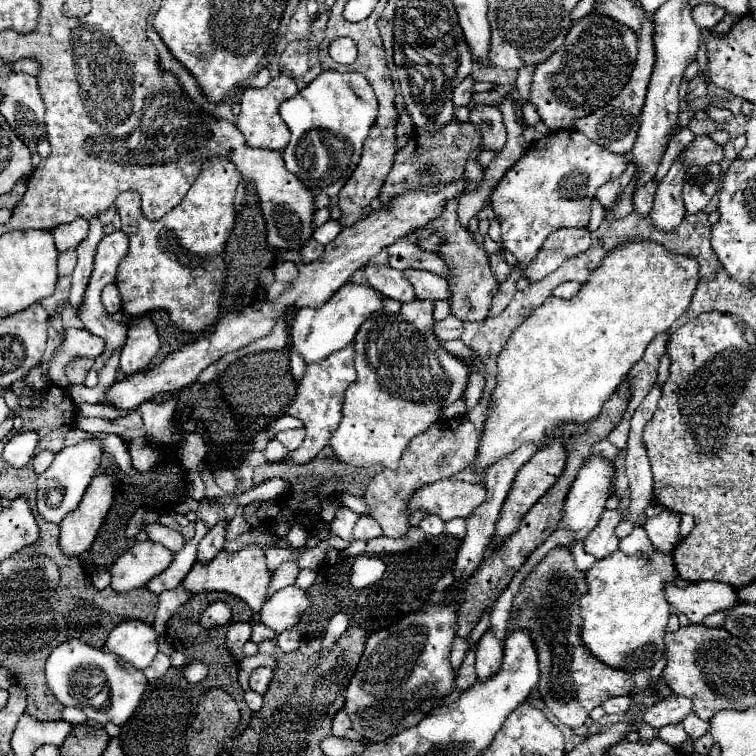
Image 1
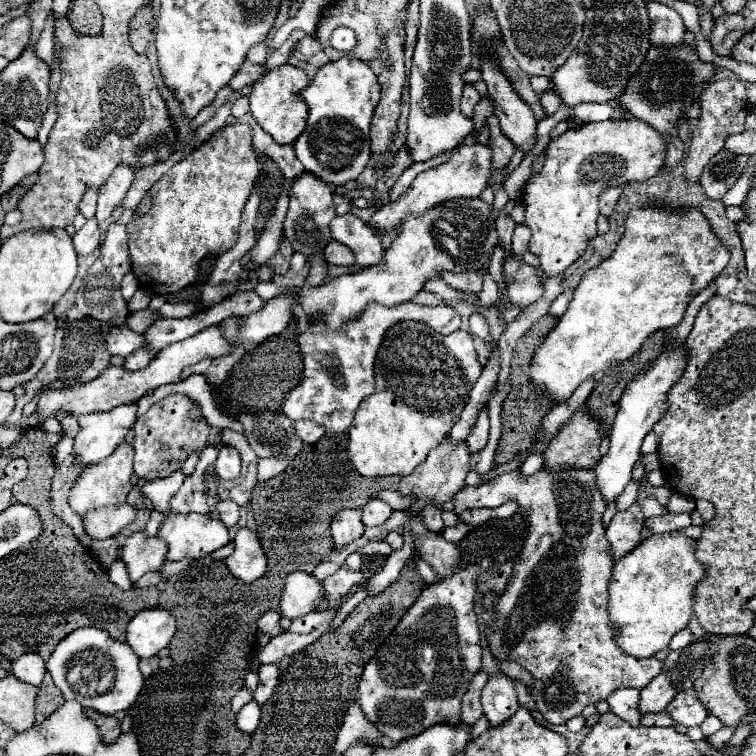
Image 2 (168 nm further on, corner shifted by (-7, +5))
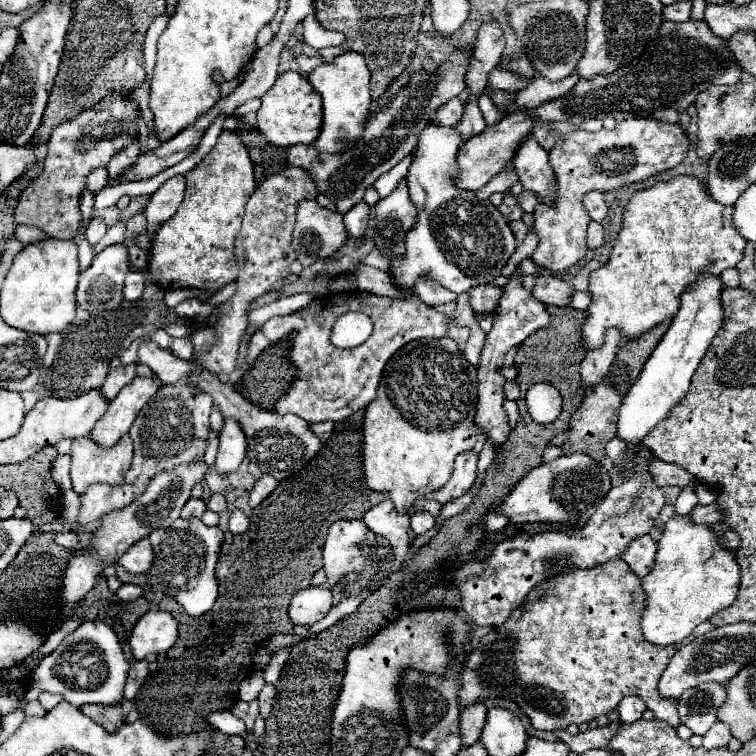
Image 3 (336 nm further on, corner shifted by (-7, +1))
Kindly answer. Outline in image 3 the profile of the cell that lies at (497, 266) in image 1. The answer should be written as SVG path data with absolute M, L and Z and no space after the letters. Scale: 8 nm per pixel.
M506 194L502 204L498 206L498 210L502 212L504 220L506 222L512 222L512 220L520 220L522 218L522 208L516 204L516 198L512 194Z

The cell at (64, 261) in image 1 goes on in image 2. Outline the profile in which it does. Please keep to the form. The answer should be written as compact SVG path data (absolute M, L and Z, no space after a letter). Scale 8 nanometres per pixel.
M96 218L86 220L86 224L74 234L72 240L74 240L74 248L76 248L76 252L80 256L92 254L100 246L100 242L102 242L102 230L100 230Z

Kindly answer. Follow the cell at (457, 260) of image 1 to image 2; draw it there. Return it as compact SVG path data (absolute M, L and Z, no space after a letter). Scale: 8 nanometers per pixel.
M506 258L504 260L506 284L508 284L508 298L516 306L528 306L536 302L544 294L542 276L530 264L520 258Z

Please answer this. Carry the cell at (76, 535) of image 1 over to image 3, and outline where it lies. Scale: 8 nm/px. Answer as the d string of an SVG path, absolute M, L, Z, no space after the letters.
M130 436L120 438L112 450L100 450L90 438L76 438L72 444L72 490L84 494L92 484L122 486L124 474L132 462Z

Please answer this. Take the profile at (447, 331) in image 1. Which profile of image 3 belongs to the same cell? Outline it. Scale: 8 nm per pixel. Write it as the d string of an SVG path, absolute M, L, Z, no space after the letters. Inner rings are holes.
M350 292L350 294L328 294L322 298L314 298L306 308L288 316L274 316L270 318L262 330L290 330L292 334L292 350L290 362L296 366L296 376L286 382L278 384L278 400L276 412L278 414L296 414L306 422L340 422L354 416L358 410L364 410L370 402L376 400L376 388L382 376L382 370L388 358L402 348L408 340L418 338L442 338L448 332L450 318L438 312L432 306L420 302L418 296L410 296L404 300L382 298L368 292ZM346 312L364 312L372 318L374 330L372 336L356 346L356 348L332 348L330 334L332 324L338 316Z

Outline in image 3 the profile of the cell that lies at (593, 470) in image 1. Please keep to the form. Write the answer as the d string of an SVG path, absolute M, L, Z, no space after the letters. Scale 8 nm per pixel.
M704 276L700 278L700 282L696 282L696 286L690 286L682 294L680 310L674 316L668 332L664 334L660 344L654 348L638 380L634 382L634 386L628 390L628 394L622 400L616 436L622 442L626 442L626 446L638 446L644 440L644 436L652 432L688 392L690 380L700 360L704 358L712 338L720 330L720 322L722 322L720 292L722 292L720 278Z

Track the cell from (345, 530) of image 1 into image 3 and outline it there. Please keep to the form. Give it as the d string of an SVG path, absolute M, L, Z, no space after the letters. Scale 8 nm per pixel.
M338 520L328 530L322 558L324 558L324 570L328 574L326 584L334 586L342 576L346 576L348 596L354 596L364 586L368 586L372 574L376 574L380 570L380 560L384 558L384 550L378 548L374 532L368 530L362 520Z

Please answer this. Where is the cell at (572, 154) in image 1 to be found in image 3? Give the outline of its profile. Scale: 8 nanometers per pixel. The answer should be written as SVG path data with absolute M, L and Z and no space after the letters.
M628 118L618 122L612 130L602 128L594 134L582 130L564 134L550 150L550 166L556 174L558 194L552 206L538 200L534 210L534 232L538 236L538 246L532 254L534 264L562 274L584 260L588 254L586 228L590 224L590 216L582 202L584 194L590 190L608 192L648 180L682 162L686 150L688 138L680 124L664 126L664 122L650 118Z

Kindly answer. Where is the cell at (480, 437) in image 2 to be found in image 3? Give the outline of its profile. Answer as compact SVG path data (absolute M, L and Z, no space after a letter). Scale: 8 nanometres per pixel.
M466 450L466 454L460 454L456 458L456 466L454 466L452 478L436 494L436 500L440 504L446 504L446 502L462 496L476 480L476 466L478 466L478 454L474 450Z

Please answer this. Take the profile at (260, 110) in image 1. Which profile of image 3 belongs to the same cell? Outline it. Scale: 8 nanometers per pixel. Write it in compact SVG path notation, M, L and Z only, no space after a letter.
M282 72L276 78L276 84L262 96L262 106L258 110L258 130L274 146L296 146L312 144L316 130L320 130L320 96L312 90L310 82L294 72Z

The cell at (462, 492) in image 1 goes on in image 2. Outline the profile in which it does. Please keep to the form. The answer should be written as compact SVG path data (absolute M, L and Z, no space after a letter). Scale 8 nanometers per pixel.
M542 468L532 476L522 476L520 470L500 474L482 486L462 488L456 494L454 512L460 514L468 508L498 508L506 502L516 502L516 506L530 516L530 538L524 540L522 562L516 566L510 586L498 598L494 618L486 628L494 660L512 660L532 674L534 682L528 690L540 714L550 724L564 724L578 716L588 704L606 700L622 686L638 690L648 686L652 678L662 672L664 664L656 656L632 658L624 654L620 646L616 646L616 630L612 630L612 620L608 618L608 582L612 578L614 558L608 554L602 520L606 502L600 498L600 490L596 490L596 472L584 468L550 472Z

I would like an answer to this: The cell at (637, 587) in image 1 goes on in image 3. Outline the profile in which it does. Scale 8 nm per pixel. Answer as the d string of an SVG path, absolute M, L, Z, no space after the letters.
M674 514L666 522L666 530L658 542L654 566L640 578L640 586L646 594L644 612L640 614L644 640L656 646L680 644L698 624L736 600L738 584L740 570L734 554L718 546L718 534L710 532L704 524L690 524L684 516Z

